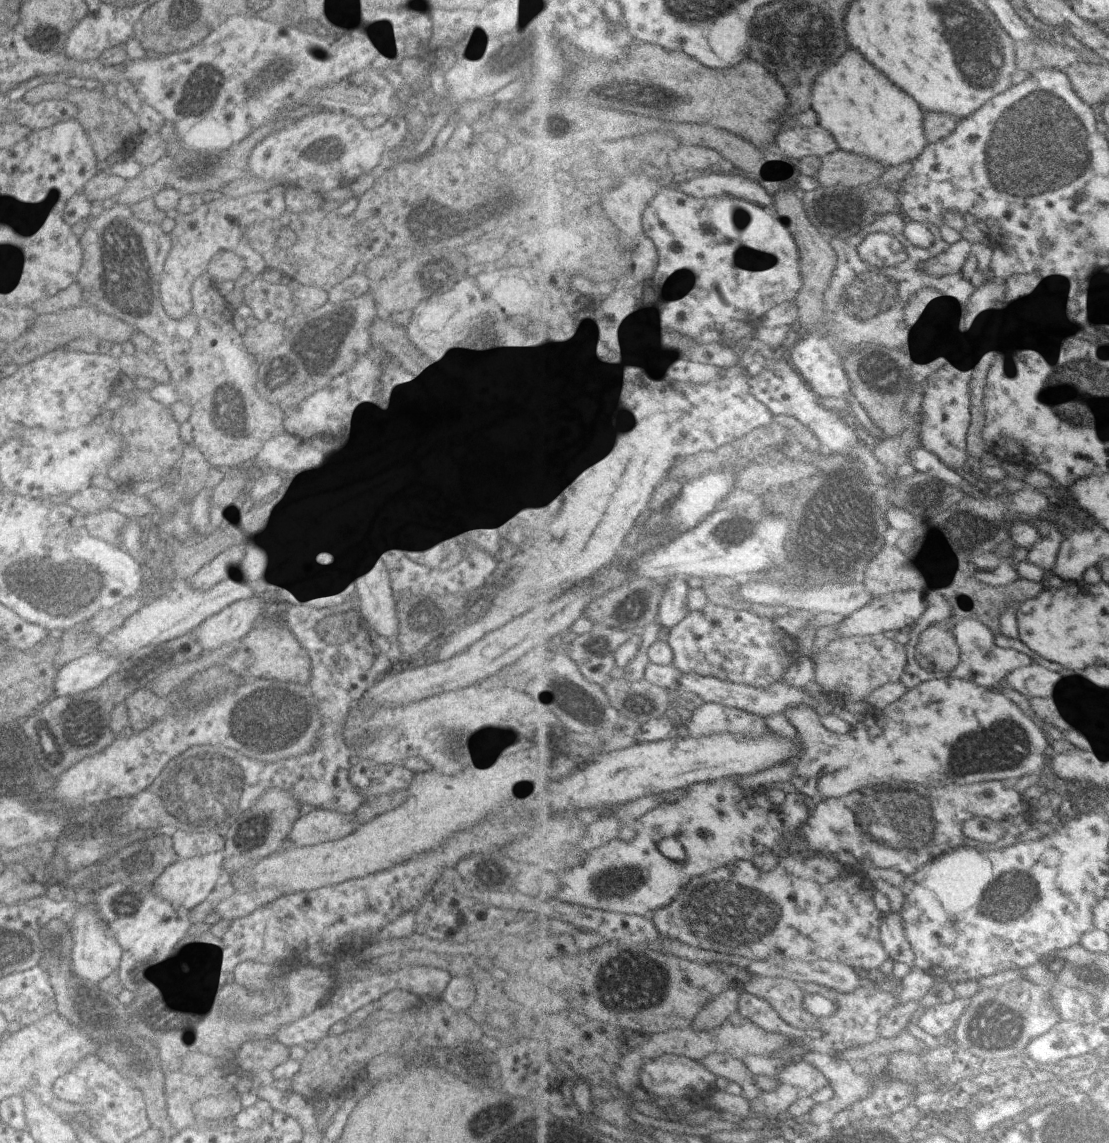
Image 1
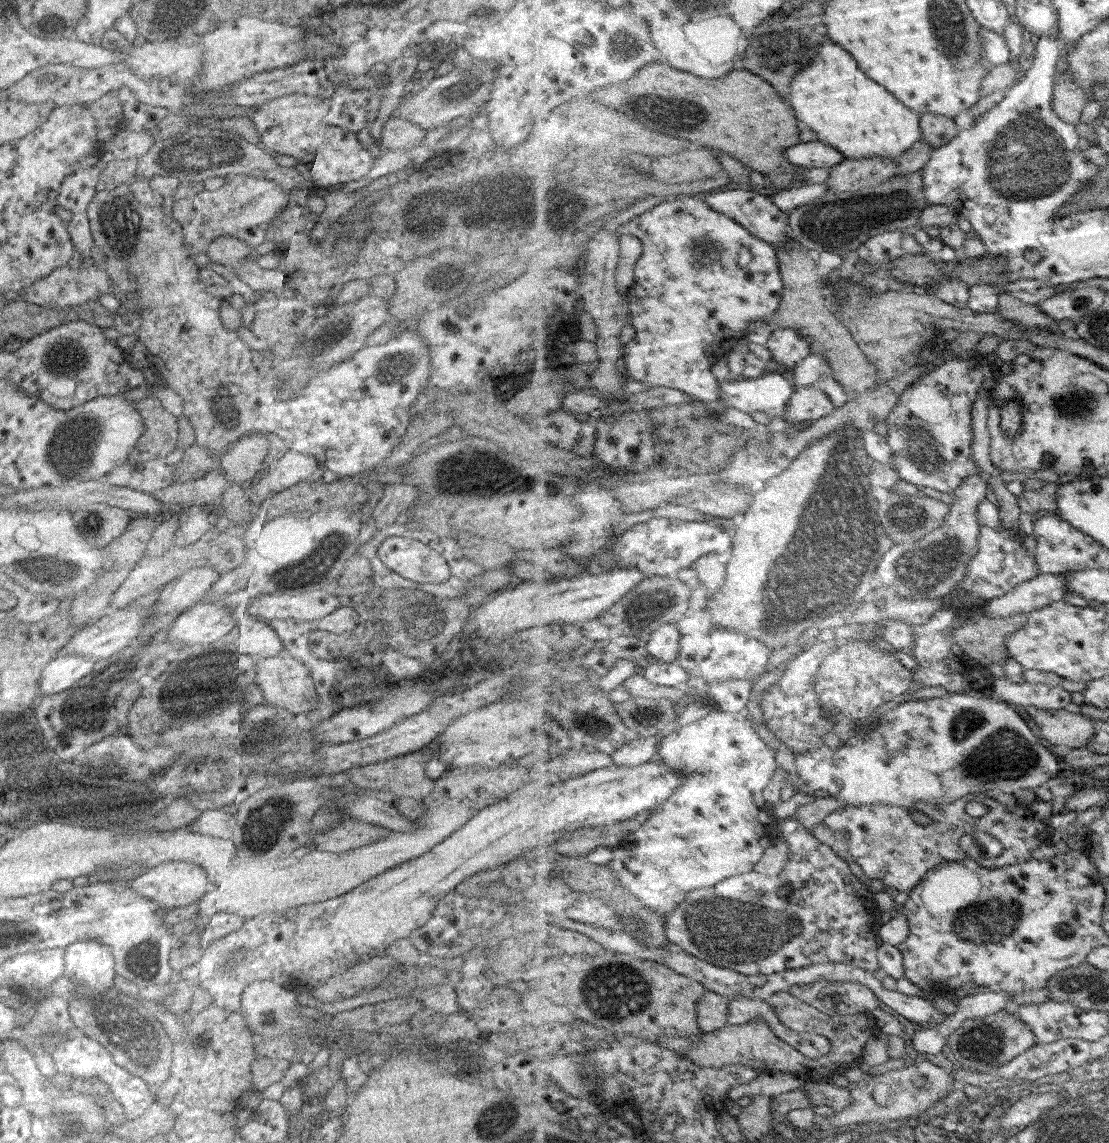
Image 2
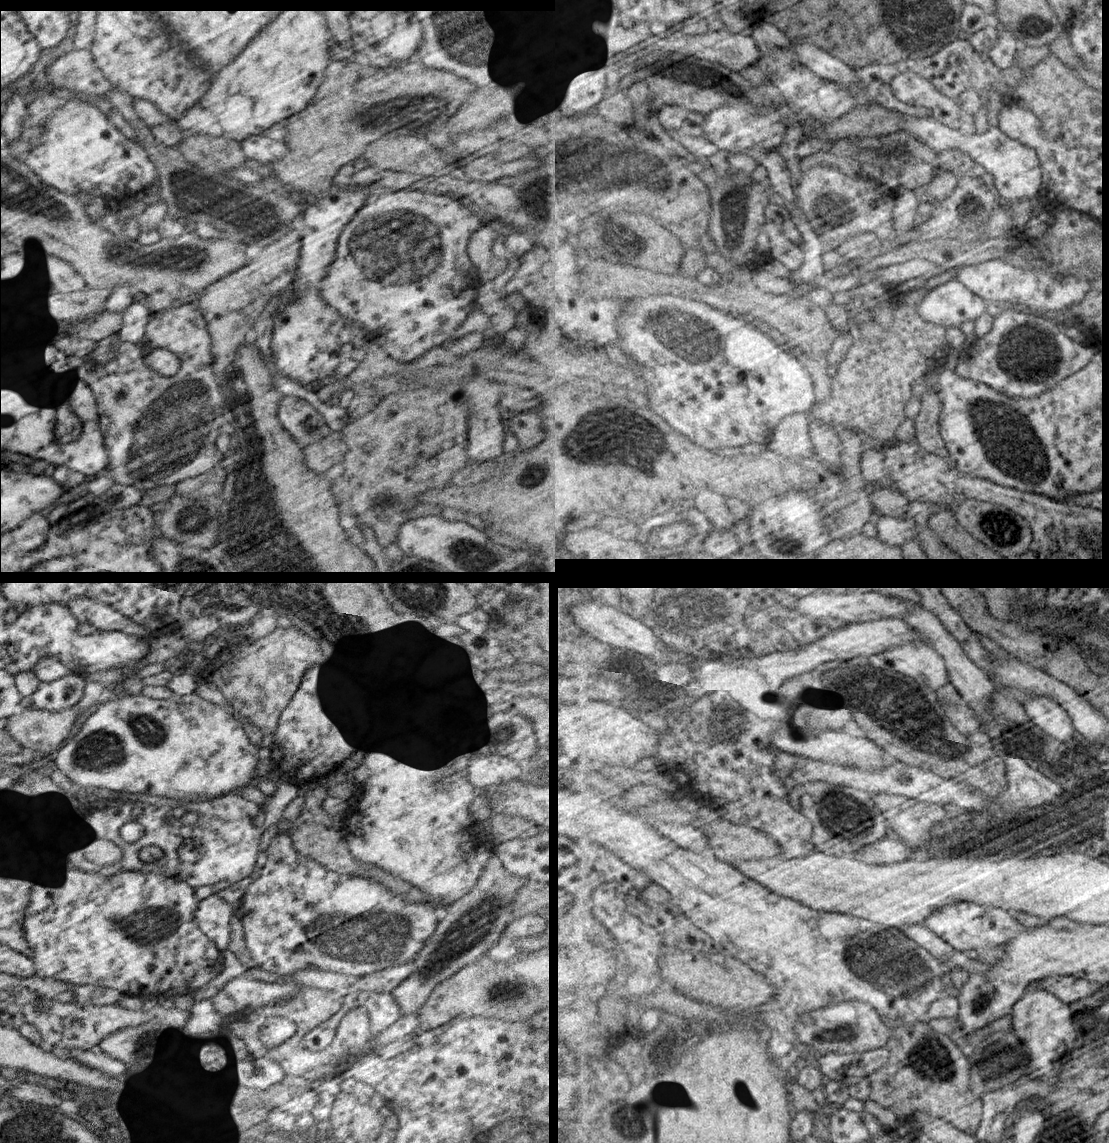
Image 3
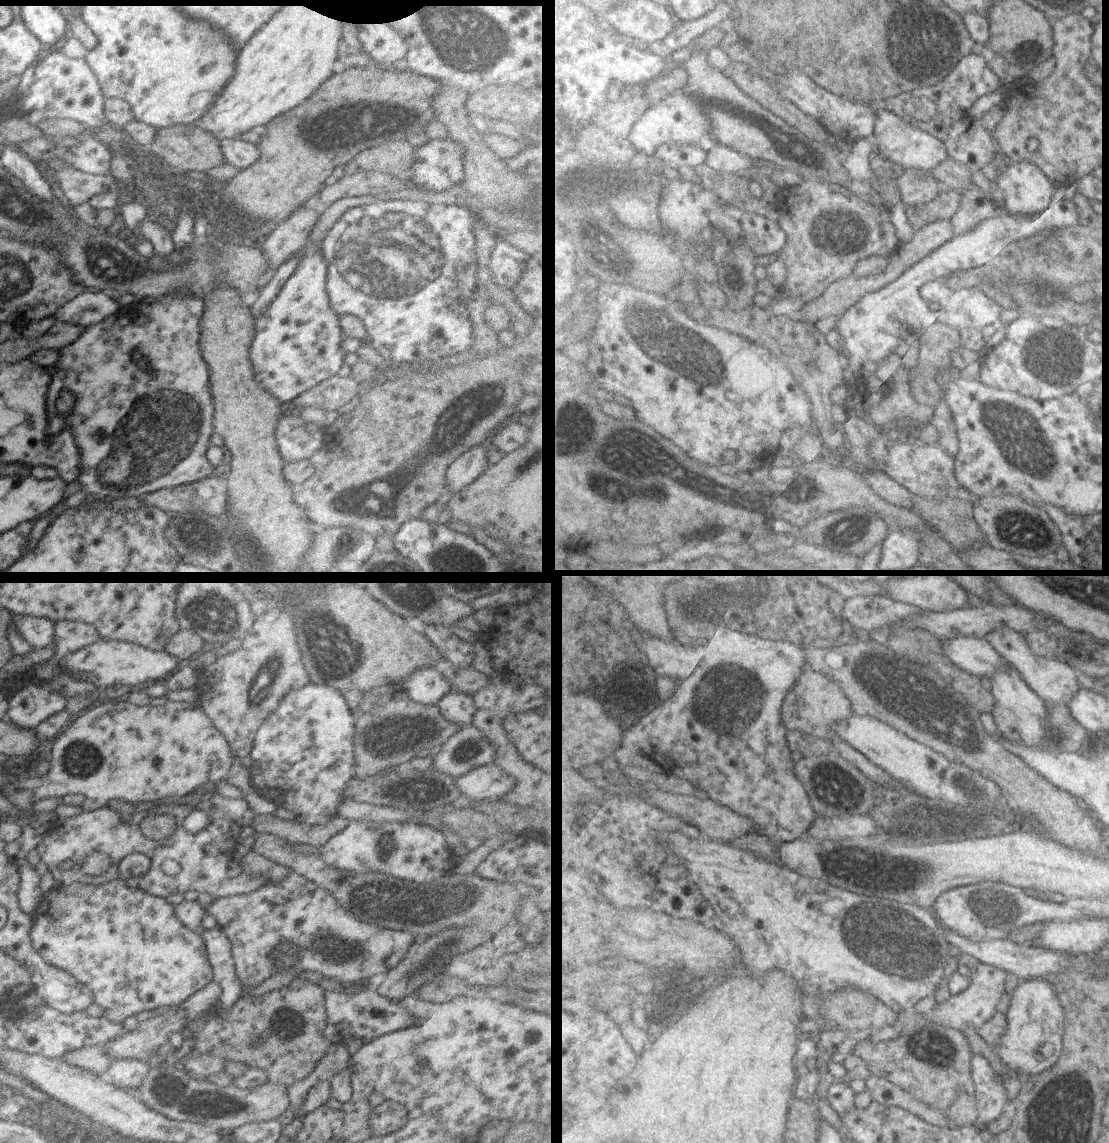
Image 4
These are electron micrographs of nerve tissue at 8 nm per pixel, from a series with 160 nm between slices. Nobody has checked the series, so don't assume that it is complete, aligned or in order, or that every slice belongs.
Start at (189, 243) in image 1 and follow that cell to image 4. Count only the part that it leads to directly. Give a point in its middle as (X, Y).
(830, 231)

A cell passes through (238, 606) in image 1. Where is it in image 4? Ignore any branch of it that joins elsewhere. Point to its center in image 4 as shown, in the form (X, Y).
(978, 656)

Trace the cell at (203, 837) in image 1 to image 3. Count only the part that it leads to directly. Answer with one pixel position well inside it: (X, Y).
(886, 851)

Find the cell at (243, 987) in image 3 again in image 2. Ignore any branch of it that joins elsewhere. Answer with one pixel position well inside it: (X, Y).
(837, 999)

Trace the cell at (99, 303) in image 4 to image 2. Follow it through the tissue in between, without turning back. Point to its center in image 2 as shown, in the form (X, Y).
(1070, 305)

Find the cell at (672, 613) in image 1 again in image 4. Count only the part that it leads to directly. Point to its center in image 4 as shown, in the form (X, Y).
(427, 686)

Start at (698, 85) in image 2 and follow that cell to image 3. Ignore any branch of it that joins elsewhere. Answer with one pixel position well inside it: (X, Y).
(360, 105)

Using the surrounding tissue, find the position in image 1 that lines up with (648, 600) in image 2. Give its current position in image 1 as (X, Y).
(650, 587)

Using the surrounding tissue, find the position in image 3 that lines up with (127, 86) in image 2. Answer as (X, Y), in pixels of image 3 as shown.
(962, 83)

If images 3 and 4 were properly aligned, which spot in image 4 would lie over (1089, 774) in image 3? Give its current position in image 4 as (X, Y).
(1087, 750)

